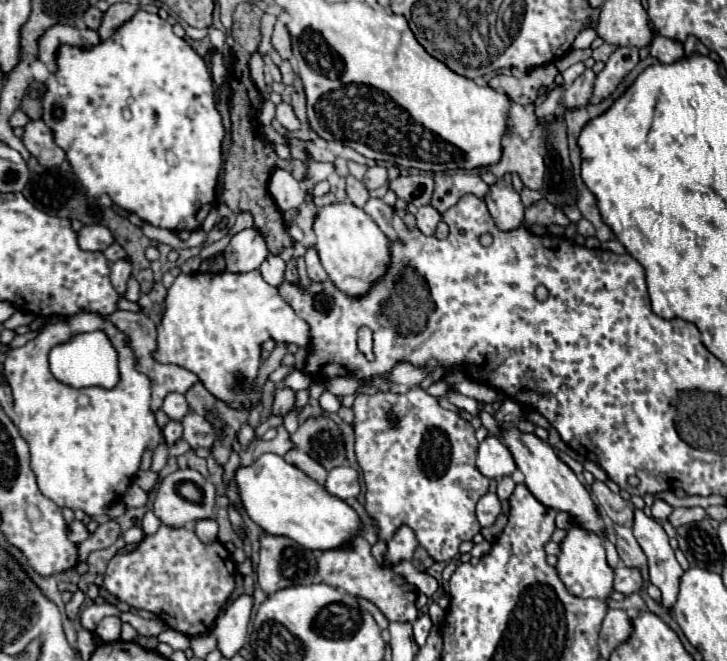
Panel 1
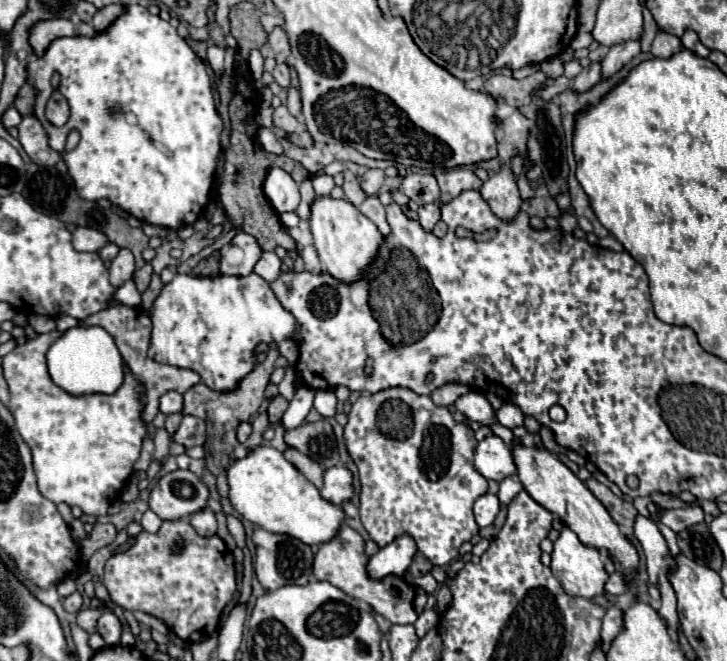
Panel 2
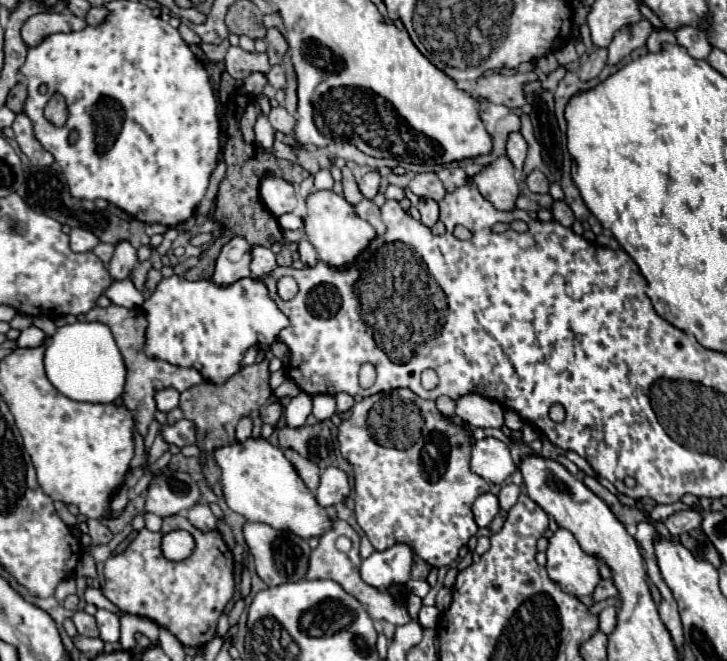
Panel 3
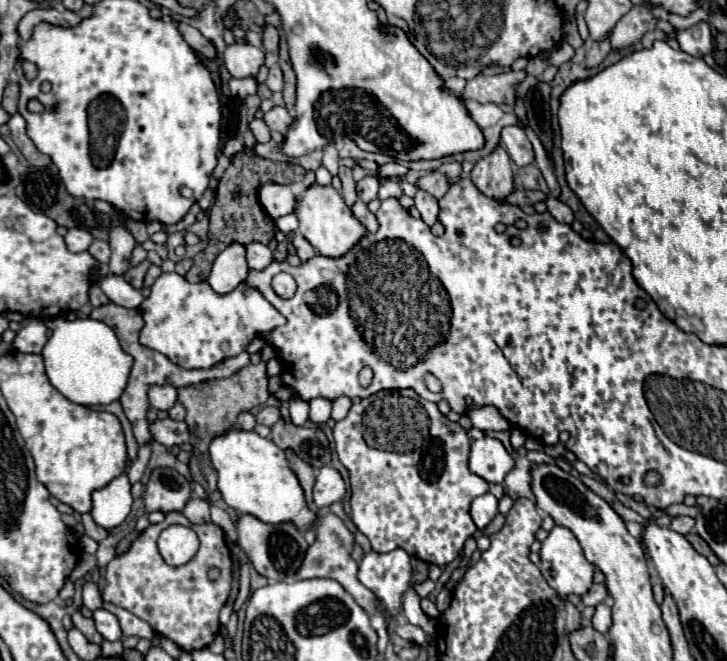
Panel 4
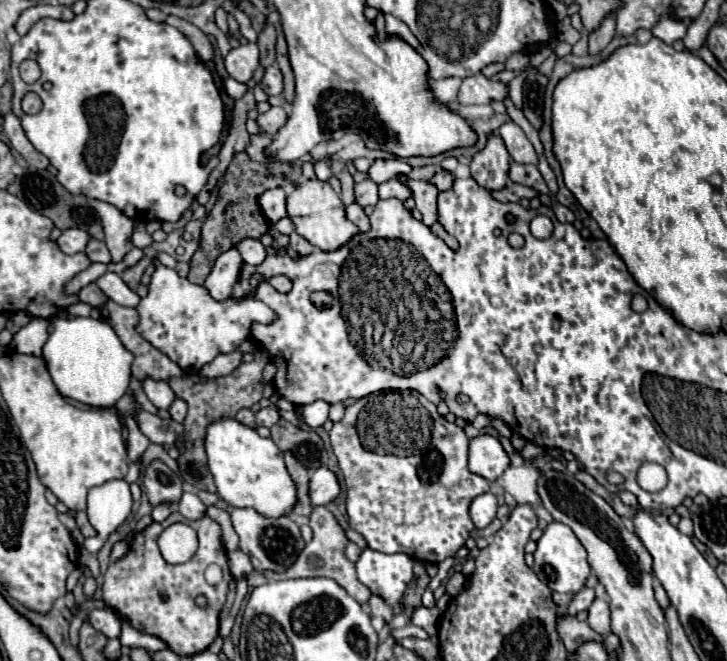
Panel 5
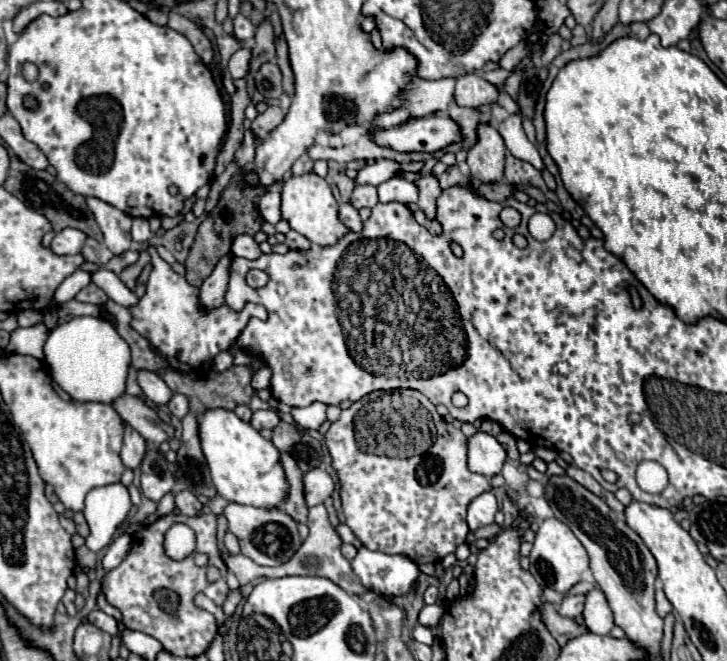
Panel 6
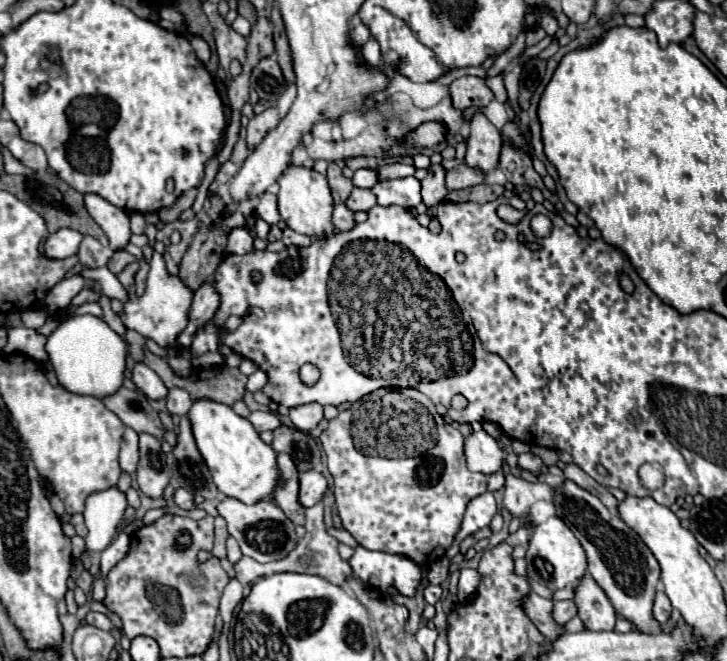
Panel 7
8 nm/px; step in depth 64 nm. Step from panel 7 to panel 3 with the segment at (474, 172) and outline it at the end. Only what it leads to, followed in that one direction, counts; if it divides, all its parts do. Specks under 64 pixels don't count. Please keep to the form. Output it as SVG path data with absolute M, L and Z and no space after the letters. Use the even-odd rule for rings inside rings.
M426 172L426 174L416 174L408 188L416 194L416 196L422 196L422 198L432 198L436 202L440 202L446 194L446 188L444 184L440 184L440 178L434 174L434 172Z

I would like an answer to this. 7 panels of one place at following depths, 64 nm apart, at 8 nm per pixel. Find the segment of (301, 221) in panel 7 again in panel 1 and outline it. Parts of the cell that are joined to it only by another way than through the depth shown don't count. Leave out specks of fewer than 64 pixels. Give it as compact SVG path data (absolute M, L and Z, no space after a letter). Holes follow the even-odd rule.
M334 202L318 208L314 220L316 250L330 280L348 296L360 296L386 272L390 240L376 226L376 222L352 202Z

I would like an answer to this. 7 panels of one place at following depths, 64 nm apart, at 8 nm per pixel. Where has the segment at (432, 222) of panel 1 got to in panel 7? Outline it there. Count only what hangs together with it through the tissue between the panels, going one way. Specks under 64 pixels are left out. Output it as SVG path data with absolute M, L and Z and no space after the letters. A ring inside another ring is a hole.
M432 164L428 168L426 178L422 180L422 202L428 208L440 204L440 200L448 194L448 188L444 184L444 176L446 176L446 170L442 164Z

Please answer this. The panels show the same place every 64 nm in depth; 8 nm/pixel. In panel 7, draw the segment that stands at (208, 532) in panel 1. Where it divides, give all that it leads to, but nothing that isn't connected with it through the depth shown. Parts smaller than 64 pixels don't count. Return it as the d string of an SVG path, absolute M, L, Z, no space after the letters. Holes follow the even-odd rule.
M178 488L176 492L174 492L174 504L178 506L178 508L182 508L182 510L192 510L194 508L194 496L188 492L188 490L184 490L184 488Z

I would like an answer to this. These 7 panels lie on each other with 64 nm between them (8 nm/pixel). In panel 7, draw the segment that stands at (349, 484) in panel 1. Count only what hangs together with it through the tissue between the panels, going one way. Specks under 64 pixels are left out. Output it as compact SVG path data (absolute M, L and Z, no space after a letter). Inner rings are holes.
M308 470L304 474L300 474L300 492L298 492L298 500L304 508L314 506L316 502L320 502L320 498L324 496L328 488L326 478L316 472L316 470Z

